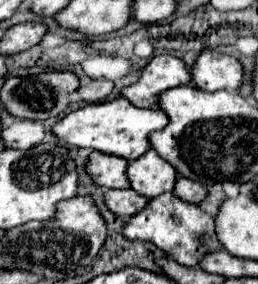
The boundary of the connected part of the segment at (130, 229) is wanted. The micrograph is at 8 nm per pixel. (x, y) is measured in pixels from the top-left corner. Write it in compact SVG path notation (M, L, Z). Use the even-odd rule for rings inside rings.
M167 192L167 194L153 198L141 212L129 218L129 222L123 228L123 236L131 240L153 242L159 250L173 256L179 264L197 266L201 262L201 256L221 250L221 240L217 240L213 220L215 216L201 210L199 204L189 204L173 196L173 192Z

